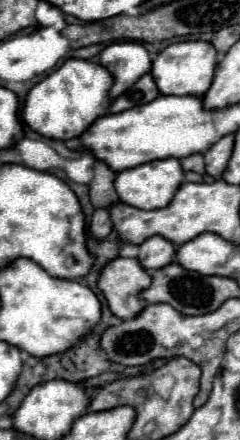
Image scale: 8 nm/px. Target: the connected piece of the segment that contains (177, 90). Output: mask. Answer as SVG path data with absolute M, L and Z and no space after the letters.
M176 42L170 44L166 50L158 54L152 62L150 74L154 76L154 82L164 96L204 96L216 68L216 50L208 42Z

